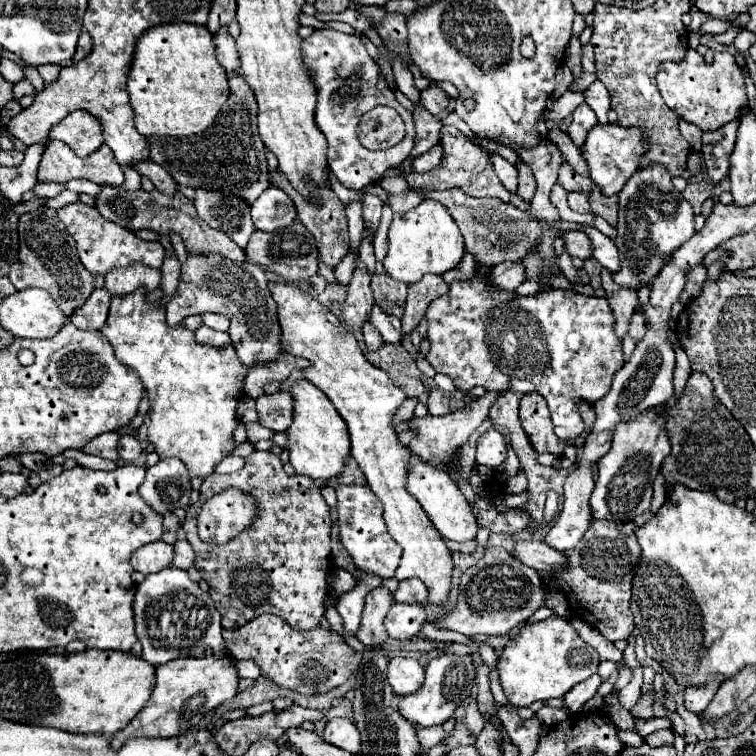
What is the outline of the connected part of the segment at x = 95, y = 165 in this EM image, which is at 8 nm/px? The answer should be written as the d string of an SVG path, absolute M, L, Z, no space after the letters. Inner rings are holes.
M49 140L47 150L43 154L43 162L39 164L39 182L59 182L65 184L73 178L87 178L97 184L121 186L125 176L109 146L101 146L87 158L75 156L75 152L59 142Z

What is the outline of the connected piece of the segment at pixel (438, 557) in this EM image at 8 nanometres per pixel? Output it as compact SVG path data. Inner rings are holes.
M269 282L269 290L277 304L283 350L311 362L309 368L295 370L293 378L305 378L321 388L345 420L351 438L351 454L385 508L385 522L391 538L403 548L403 558L395 578L405 580L417 576L427 584L429 600L433 604L447 602L453 572L451 552L419 502L405 492L403 478L407 476L407 458L411 458L411 450L399 444L397 434L391 428L393 414L407 398L405 392L393 386L383 370L367 362L353 330L345 328L337 316L319 304L309 292L287 282Z

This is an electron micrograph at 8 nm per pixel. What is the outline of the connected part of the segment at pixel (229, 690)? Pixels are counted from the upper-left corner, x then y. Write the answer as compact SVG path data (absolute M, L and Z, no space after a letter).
M207 648L207 652L199 658L175 658L163 666L157 668L157 682L155 690L145 704L145 708L139 710L139 714L125 726L125 730L117 732L111 740L113 750L119 750L129 738L171 738L185 734L187 730L197 728L203 714L221 706L223 702L229 702L237 694L239 686L239 674L235 668L235 658L229 654L225 658L215 658L213 652Z

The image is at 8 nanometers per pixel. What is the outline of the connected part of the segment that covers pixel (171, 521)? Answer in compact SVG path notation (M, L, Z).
M173 512L163 514L163 536L161 536L161 540L167 544L173 544L175 536L177 536L177 528L179 528L177 516Z

